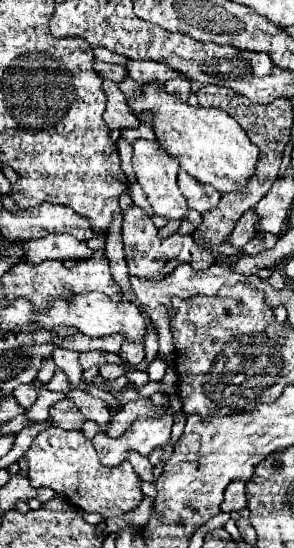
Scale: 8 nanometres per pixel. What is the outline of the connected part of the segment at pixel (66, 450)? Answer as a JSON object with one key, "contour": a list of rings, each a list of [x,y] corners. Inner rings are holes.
{"contour":[[[48,427],[44,433],[32,441],[26,451],[28,477],[34,487],[50,487],[64,493],[64,497],[86,513],[98,513],[104,519],[122,515],[134,509],[140,499],[140,477],[124,461],[116,467],[100,465],[92,441],[84,437],[82,431],[66,431],[60,427]]]}

